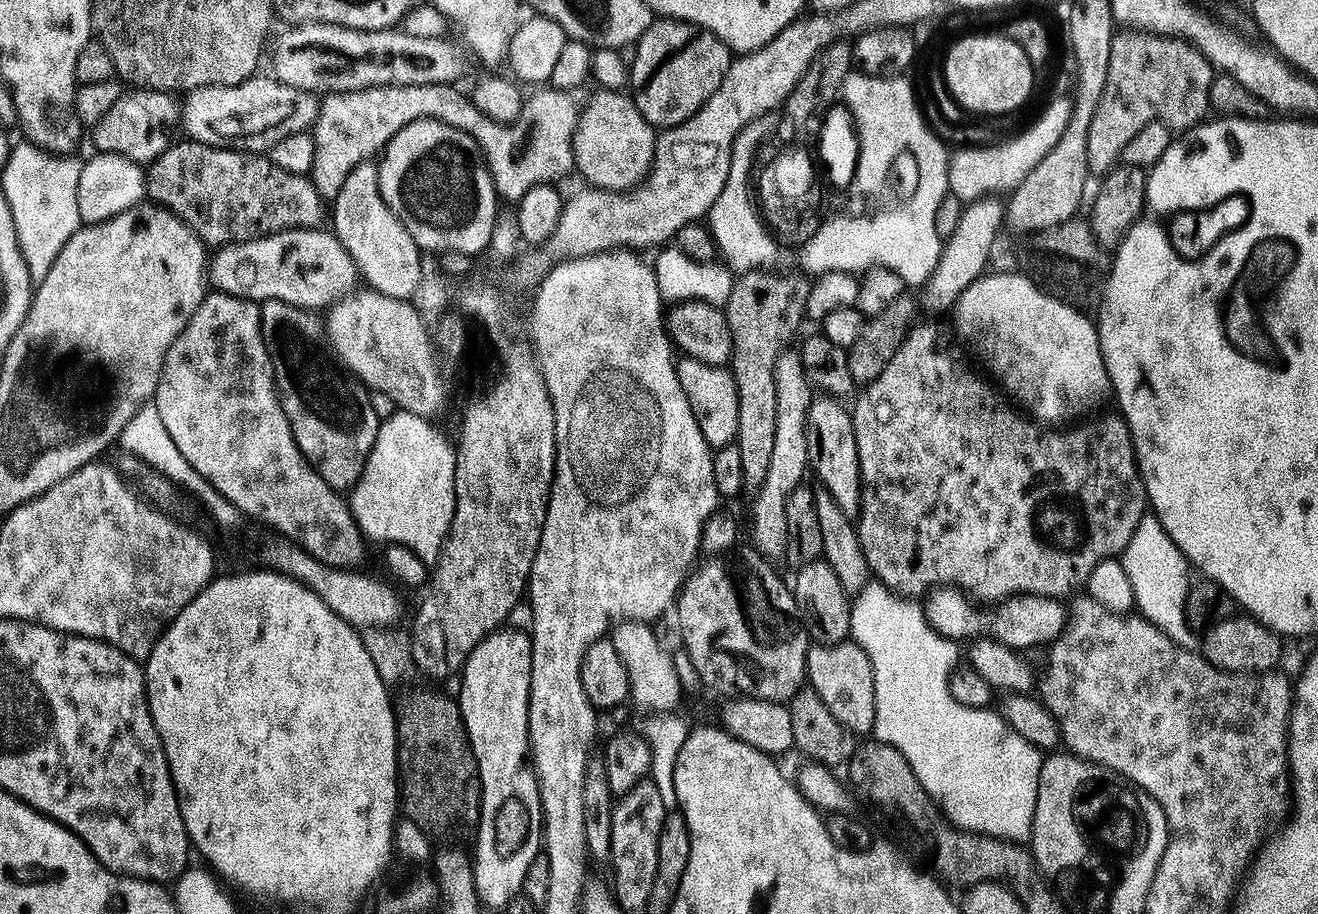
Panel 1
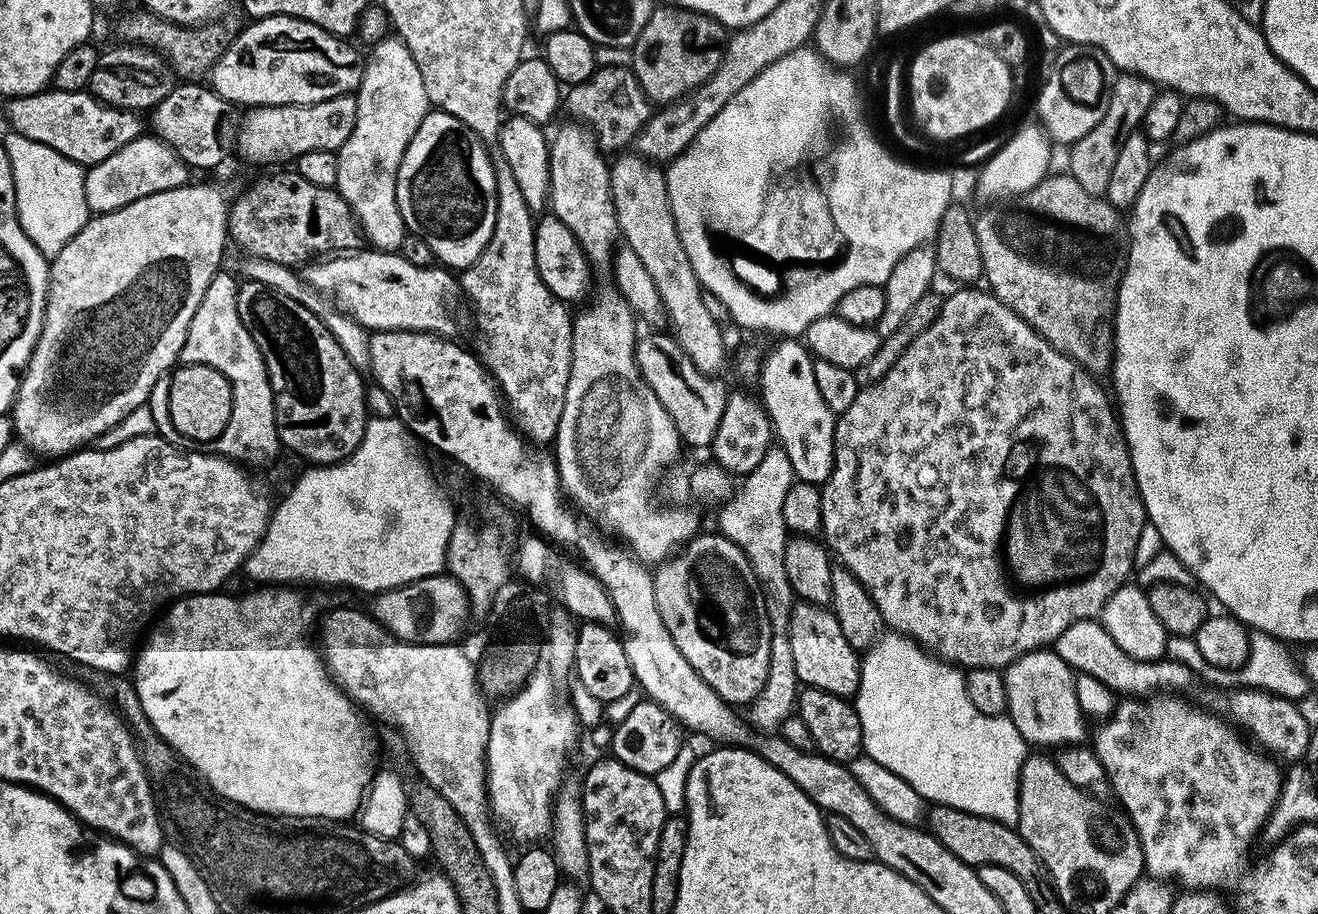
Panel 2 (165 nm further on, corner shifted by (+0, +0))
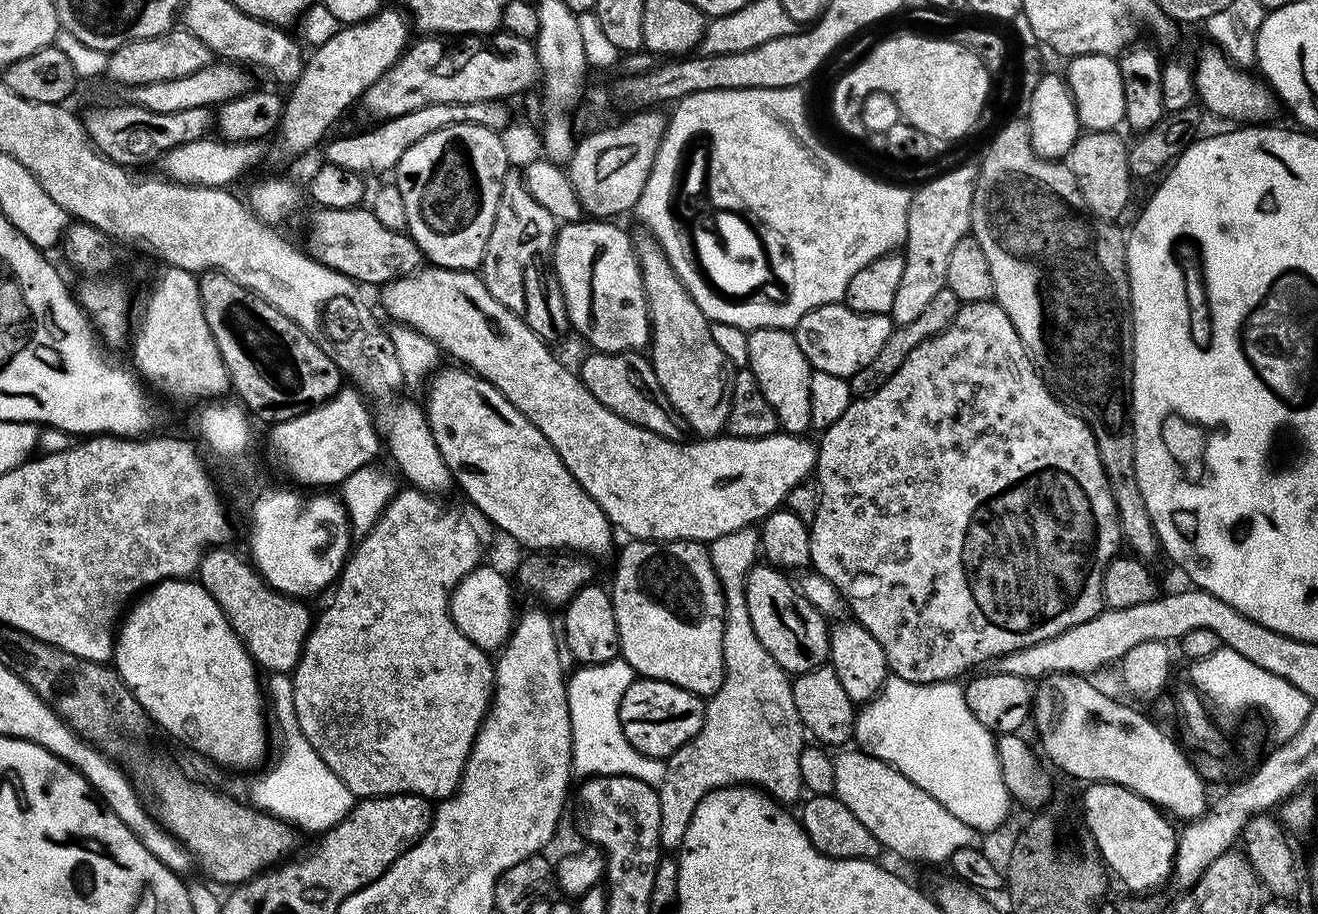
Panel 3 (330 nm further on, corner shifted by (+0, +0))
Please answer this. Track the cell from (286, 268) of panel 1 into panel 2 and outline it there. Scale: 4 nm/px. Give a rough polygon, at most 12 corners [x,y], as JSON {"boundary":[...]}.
{"boundary":[[356,250],[306,276],[377,332],[459,337],[459,279]]}

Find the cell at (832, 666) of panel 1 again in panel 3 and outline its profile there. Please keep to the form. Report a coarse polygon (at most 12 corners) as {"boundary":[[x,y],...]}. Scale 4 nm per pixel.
{"boundary":[[757,562],[744,593],[758,642],[798,677],[829,663],[830,624]]}

